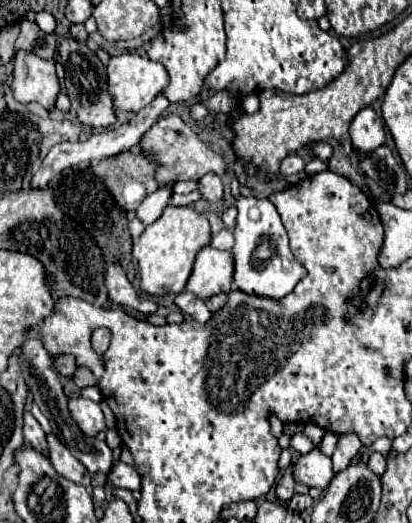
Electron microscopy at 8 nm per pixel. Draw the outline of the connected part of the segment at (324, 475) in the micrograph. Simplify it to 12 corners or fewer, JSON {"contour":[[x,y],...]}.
{"contour":[[318,447],[298,459],[294,479],[326,489],[334,479],[332,459]]}

